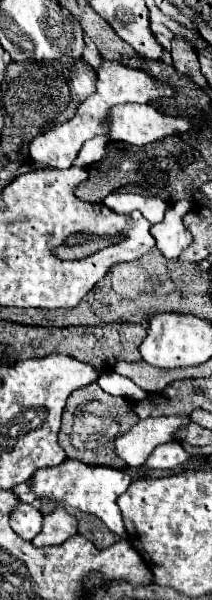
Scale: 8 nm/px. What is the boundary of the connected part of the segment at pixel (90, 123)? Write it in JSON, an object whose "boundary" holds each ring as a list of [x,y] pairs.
{"boundary":[[[103,59],[101,67],[97,71],[97,91],[79,105],[77,113],[69,121],[53,127],[47,133],[37,135],[31,141],[31,157],[33,157],[33,161],[47,163],[53,169],[67,169],[73,165],[73,161],[77,159],[77,155],[87,139],[107,133],[107,127],[103,127],[103,123],[109,119],[111,107],[121,105],[121,103],[153,103],[155,99],[165,99],[165,97],[173,97],[173,95],[175,95],[175,87],[171,87],[167,81],[157,79],[141,69],[131,69],[127,65],[121,65],[119,61]]]}

